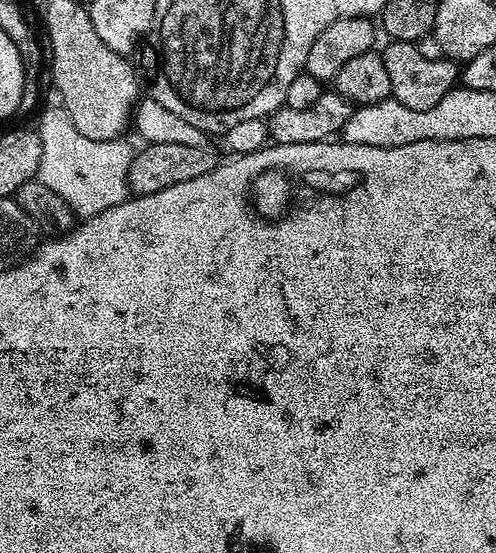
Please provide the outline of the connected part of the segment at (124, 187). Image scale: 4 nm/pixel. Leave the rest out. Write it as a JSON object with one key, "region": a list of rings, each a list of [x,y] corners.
{"region":[[[56,108],[43,110],[41,122],[35,125],[41,140],[41,162],[36,180],[57,192],[81,219],[94,217],[123,203],[130,196],[129,168],[134,150],[129,149],[125,139],[96,141],[79,135],[65,108]]]}

